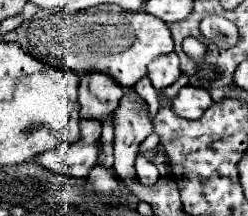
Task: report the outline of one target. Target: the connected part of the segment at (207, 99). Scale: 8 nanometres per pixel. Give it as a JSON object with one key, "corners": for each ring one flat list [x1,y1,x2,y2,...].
{"corners":[[187,84,179,90,179,94,173,98,171,104,173,104,173,110,177,112,177,116,187,118,187,120,197,120,213,104,213,100,211,100,211,94,207,88]]}

